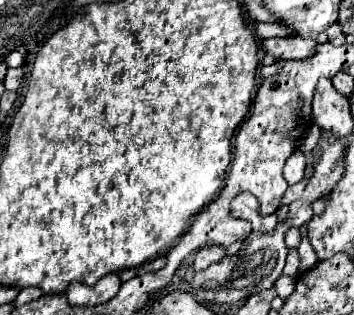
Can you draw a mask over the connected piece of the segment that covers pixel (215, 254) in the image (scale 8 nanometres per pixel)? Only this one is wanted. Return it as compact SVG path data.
M222 246L202 248L202 250L198 250L198 254L196 254L196 258L194 258L194 270L204 270L204 268L208 268L210 264L218 262L220 258L224 258L224 256L226 256L226 252L224 252Z

